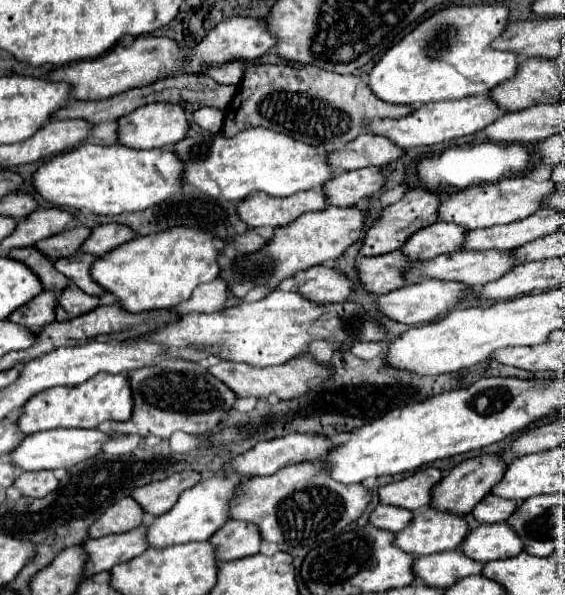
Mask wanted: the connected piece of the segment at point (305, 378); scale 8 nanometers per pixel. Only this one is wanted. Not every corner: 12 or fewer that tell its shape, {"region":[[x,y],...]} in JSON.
{"region":[[310,356],[252,368],[218,362],[208,370],[238,398],[302,396],[328,368]]}

